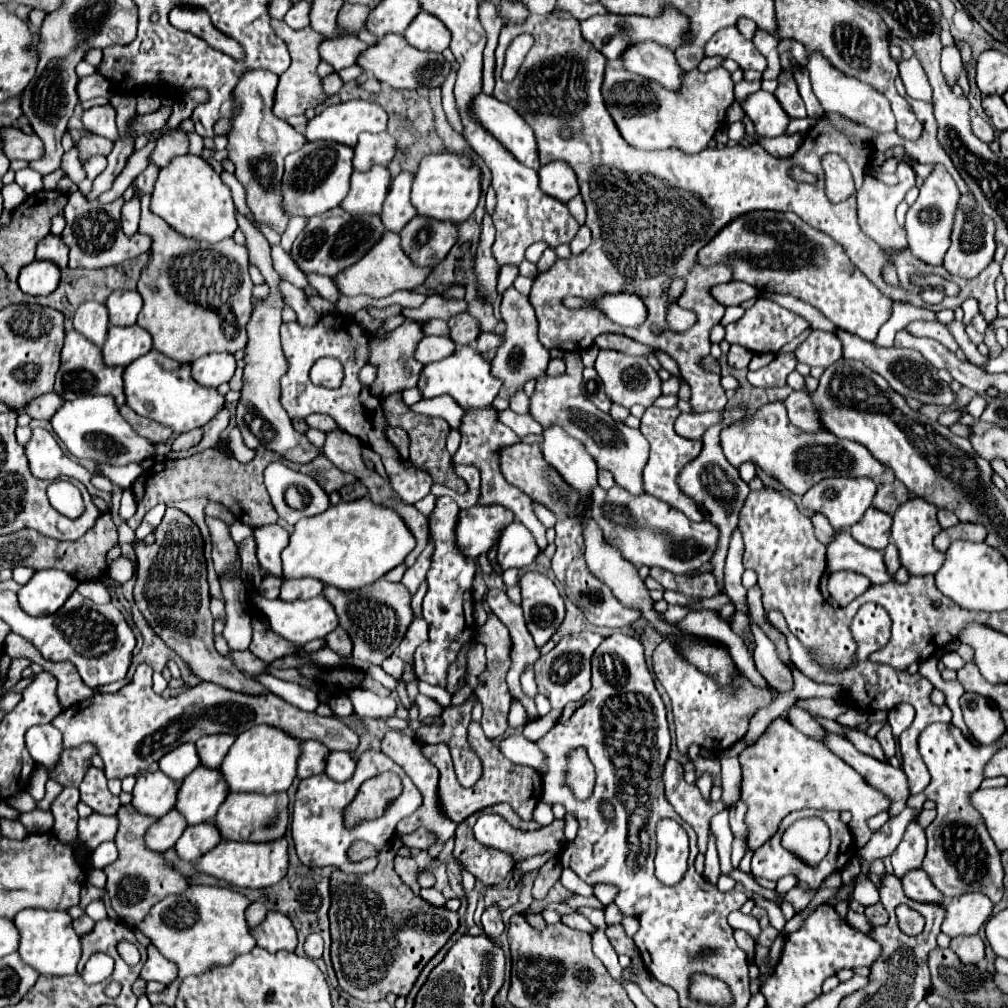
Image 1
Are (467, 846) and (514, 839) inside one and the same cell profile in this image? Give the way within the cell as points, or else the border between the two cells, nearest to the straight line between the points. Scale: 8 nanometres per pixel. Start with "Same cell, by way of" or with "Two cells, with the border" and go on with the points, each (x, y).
Two cells, with the border (478, 818), (473, 829), (476, 840), (480, 844), (502, 849), (504, 852), (508, 851), (514, 857), (515, 863)

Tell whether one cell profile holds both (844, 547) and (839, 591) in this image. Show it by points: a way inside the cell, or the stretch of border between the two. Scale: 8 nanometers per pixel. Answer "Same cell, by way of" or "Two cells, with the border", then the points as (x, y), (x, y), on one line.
Two cells, with the border (829, 573), (842, 570), (857, 572), (858, 574), (863, 574), (864, 576), (867, 576), (870, 579), (870, 582), (872, 582), (872, 585)

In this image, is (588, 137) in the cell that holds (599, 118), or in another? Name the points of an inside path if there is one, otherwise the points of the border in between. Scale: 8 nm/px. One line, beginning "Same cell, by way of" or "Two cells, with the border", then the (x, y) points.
Same cell, by way of (594, 126)

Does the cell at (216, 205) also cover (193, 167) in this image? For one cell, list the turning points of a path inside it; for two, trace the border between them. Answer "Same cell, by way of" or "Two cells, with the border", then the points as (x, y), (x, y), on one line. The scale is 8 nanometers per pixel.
Same cell, by way of (204, 187)

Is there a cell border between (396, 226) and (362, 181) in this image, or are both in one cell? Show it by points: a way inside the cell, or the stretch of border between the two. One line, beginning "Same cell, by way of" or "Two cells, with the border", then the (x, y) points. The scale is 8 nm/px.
Two cells, with the border (380, 215), (383, 208), (383, 203), (385, 202), (386, 196), (388, 195), (393, 177)

